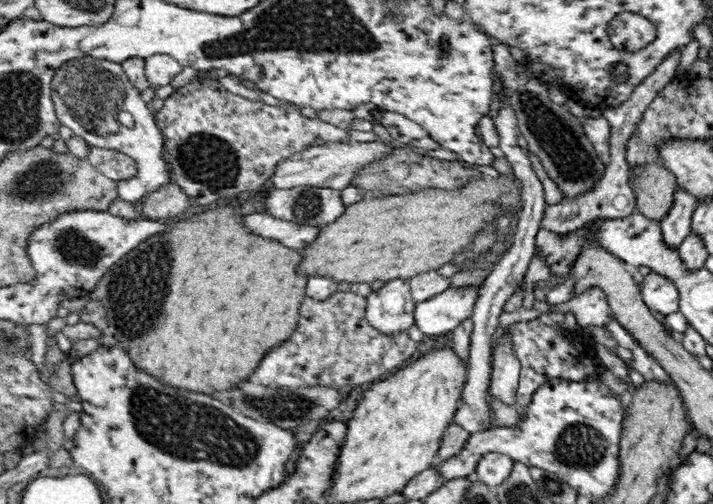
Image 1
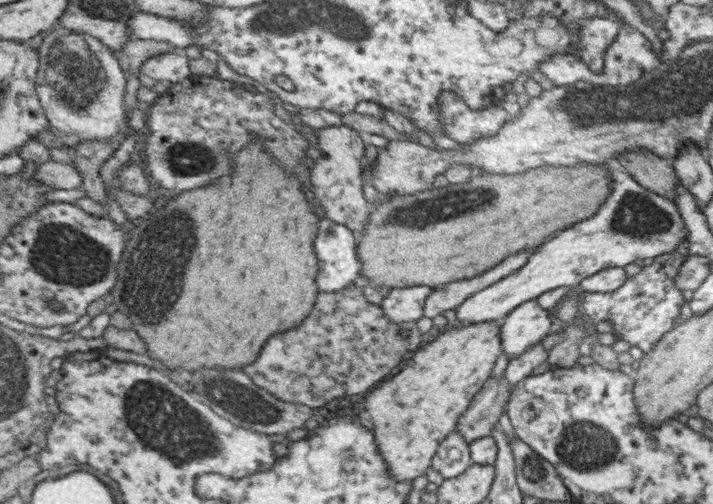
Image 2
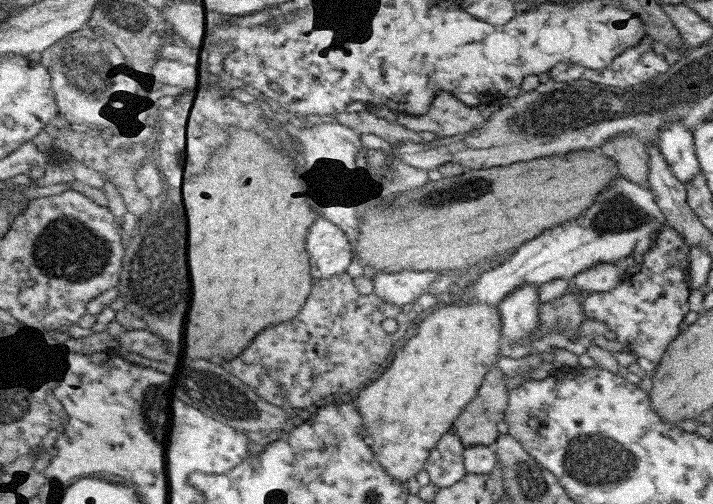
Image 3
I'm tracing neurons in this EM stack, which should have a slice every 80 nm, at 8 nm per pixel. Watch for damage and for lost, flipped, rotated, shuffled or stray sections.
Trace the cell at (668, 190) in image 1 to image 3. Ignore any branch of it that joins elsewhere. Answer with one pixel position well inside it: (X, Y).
(633, 159)

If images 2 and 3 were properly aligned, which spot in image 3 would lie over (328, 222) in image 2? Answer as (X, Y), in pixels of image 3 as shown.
(314, 220)

